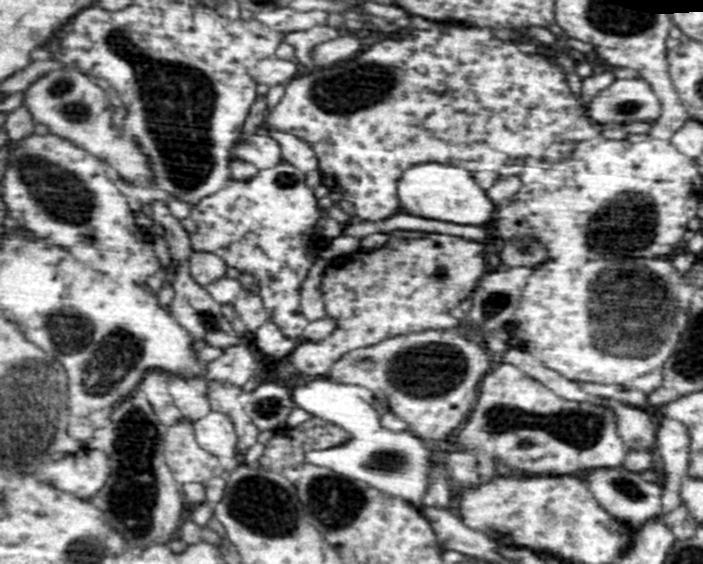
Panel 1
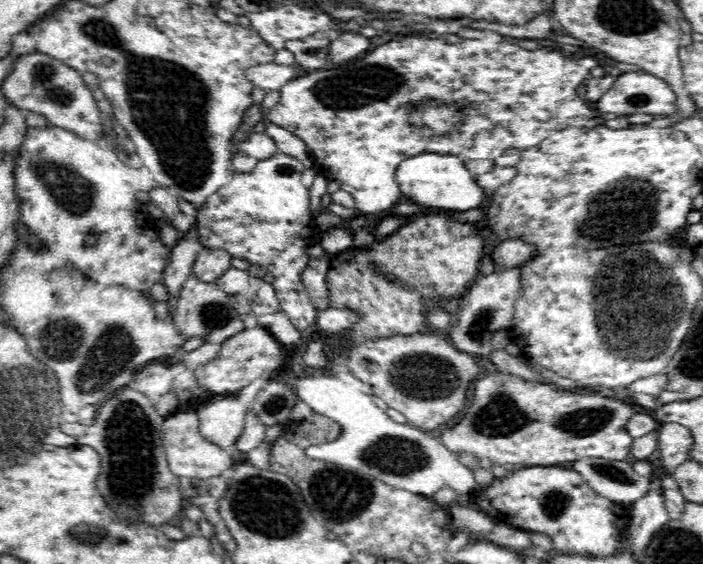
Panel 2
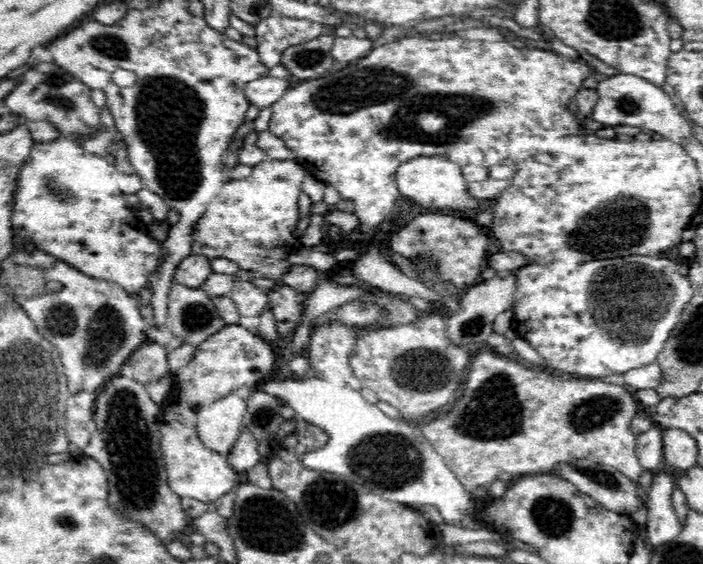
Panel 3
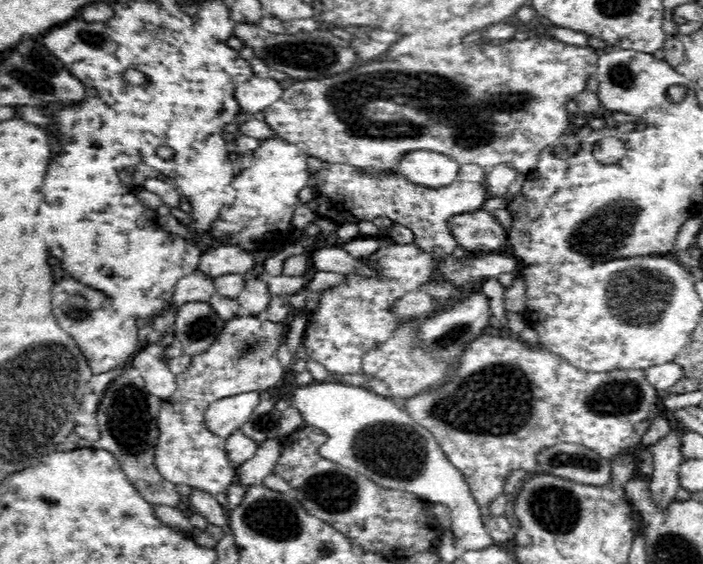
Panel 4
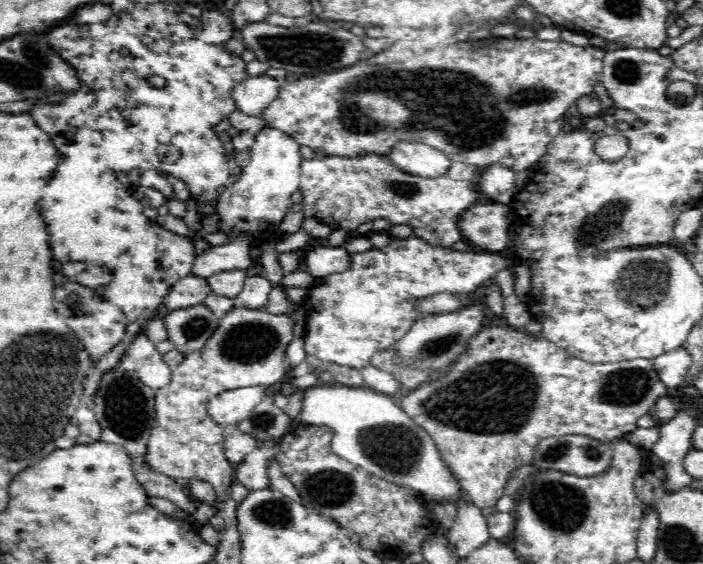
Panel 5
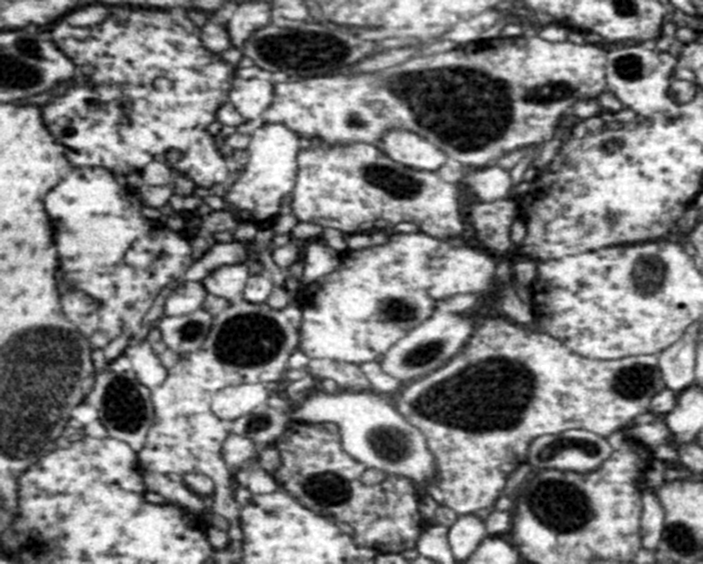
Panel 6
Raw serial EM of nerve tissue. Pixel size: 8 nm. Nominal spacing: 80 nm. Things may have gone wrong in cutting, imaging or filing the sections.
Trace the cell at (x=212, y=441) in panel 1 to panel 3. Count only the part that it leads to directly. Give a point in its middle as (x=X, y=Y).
(x=218, y=424)

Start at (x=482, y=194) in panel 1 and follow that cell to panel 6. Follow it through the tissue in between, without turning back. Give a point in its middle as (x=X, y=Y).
(x=402, y=146)

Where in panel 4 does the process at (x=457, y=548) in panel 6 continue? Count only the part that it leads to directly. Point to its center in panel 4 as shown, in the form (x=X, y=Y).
(x=372, y=434)

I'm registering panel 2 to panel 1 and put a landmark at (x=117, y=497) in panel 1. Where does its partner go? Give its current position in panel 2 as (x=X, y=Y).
(x=111, y=487)

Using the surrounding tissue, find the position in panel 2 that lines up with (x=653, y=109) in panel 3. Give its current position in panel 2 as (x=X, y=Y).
(x=664, y=98)

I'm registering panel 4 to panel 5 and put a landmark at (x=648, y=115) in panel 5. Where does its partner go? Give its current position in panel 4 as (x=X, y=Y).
(x=644, y=115)

